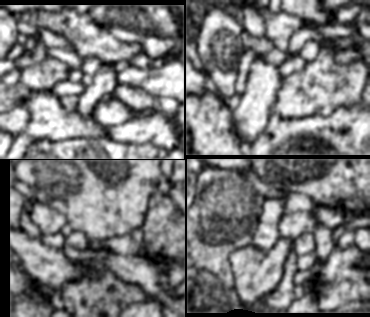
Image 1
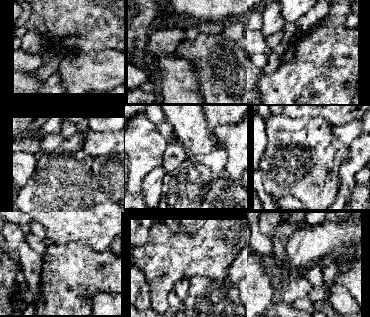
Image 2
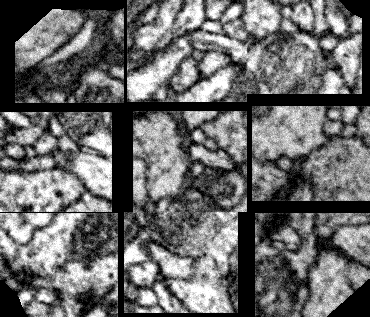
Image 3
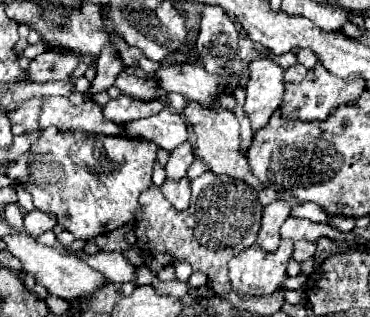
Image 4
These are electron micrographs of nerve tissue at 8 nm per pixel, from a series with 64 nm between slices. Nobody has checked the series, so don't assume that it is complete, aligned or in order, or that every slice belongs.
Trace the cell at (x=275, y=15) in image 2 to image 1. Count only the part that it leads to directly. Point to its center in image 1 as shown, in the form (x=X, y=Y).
(x=307, y=5)

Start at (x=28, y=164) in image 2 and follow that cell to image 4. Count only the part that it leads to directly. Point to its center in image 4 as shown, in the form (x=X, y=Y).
(x=2, y=128)

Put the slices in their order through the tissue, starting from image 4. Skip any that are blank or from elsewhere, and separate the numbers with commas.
4, 1, 3, 2

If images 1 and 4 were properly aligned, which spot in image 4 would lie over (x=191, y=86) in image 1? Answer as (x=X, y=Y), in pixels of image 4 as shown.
(x=191, y=90)

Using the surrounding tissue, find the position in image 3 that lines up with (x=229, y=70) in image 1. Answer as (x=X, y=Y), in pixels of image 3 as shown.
(x=83, y=130)

